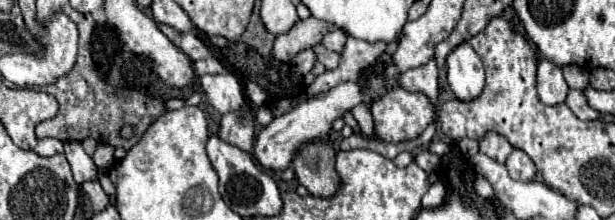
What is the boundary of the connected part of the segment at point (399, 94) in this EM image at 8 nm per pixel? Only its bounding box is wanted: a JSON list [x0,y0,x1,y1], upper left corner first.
[372,89,436,143]

